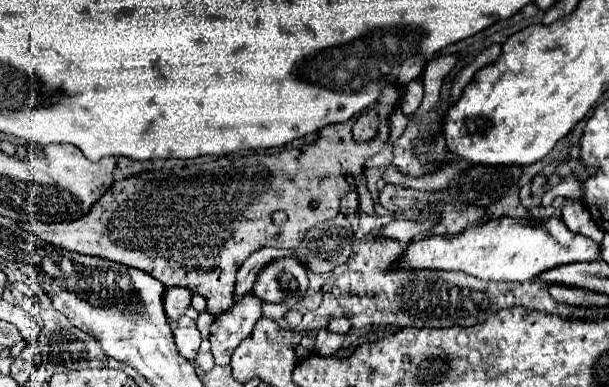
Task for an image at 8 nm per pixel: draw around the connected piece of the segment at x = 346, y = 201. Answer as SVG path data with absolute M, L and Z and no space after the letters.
M353 177L349 179L351 181L351 191L349 195L345 195L341 199L341 213L343 215L351 215L351 213L357 213L359 211L359 195L357 195L357 181L353 181Z

